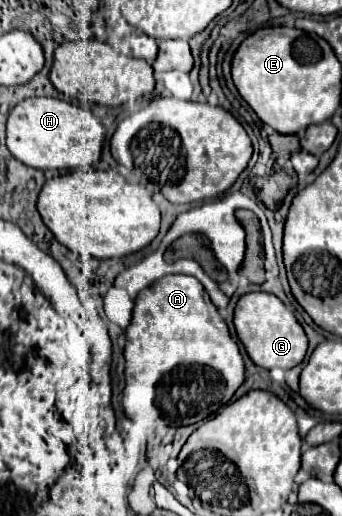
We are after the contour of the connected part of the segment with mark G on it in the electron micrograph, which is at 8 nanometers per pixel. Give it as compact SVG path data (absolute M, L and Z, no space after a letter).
M255 291L241 295L235 305L233 323L247 355L255 365L263 369L273 369L273 367L291 369L299 365L307 353L307 335L303 327L297 323L295 315L283 305L283 301L277 299L273 293Z

